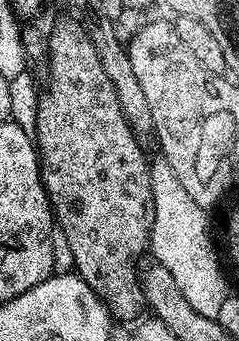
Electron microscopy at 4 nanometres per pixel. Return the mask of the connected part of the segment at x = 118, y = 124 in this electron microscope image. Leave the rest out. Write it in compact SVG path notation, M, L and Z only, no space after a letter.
M81 23L58 24L48 32L49 60L46 89L34 112L33 131L36 133L42 184L54 211L57 231L62 232L64 238L68 238L68 246L72 246L73 271L92 286L94 293L106 303L111 317L115 321L137 321L146 308L138 259L147 255L154 225L151 161L146 160L143 141L128 126L124 110L120 110L120 98L116 98L116 86L112 86L112 78L104 74L100 54Z

